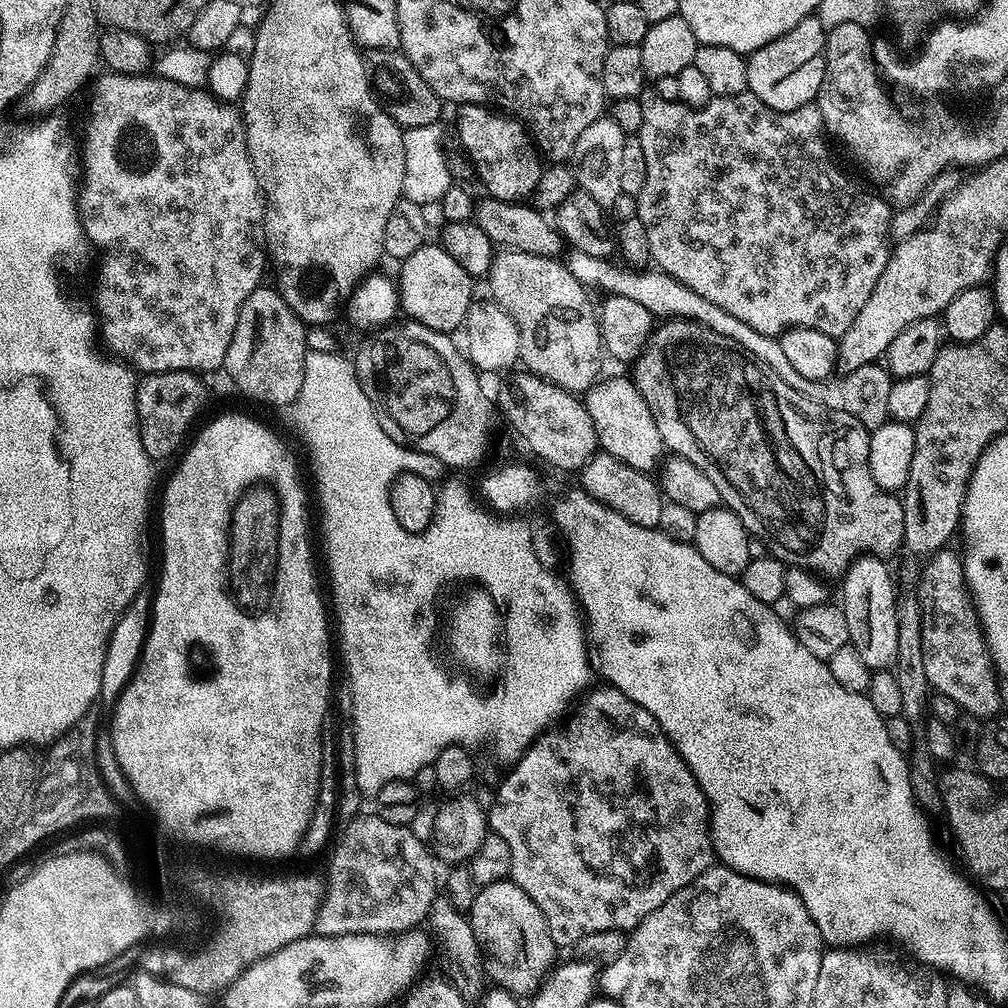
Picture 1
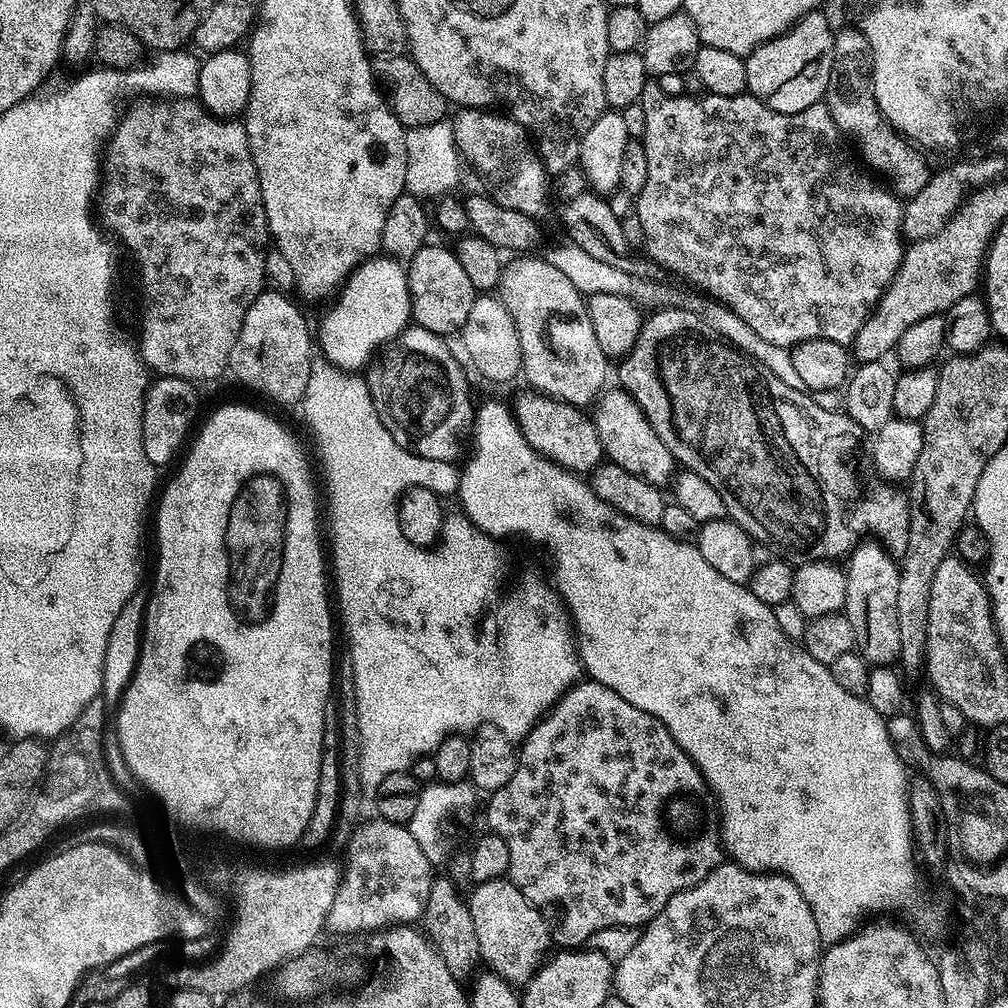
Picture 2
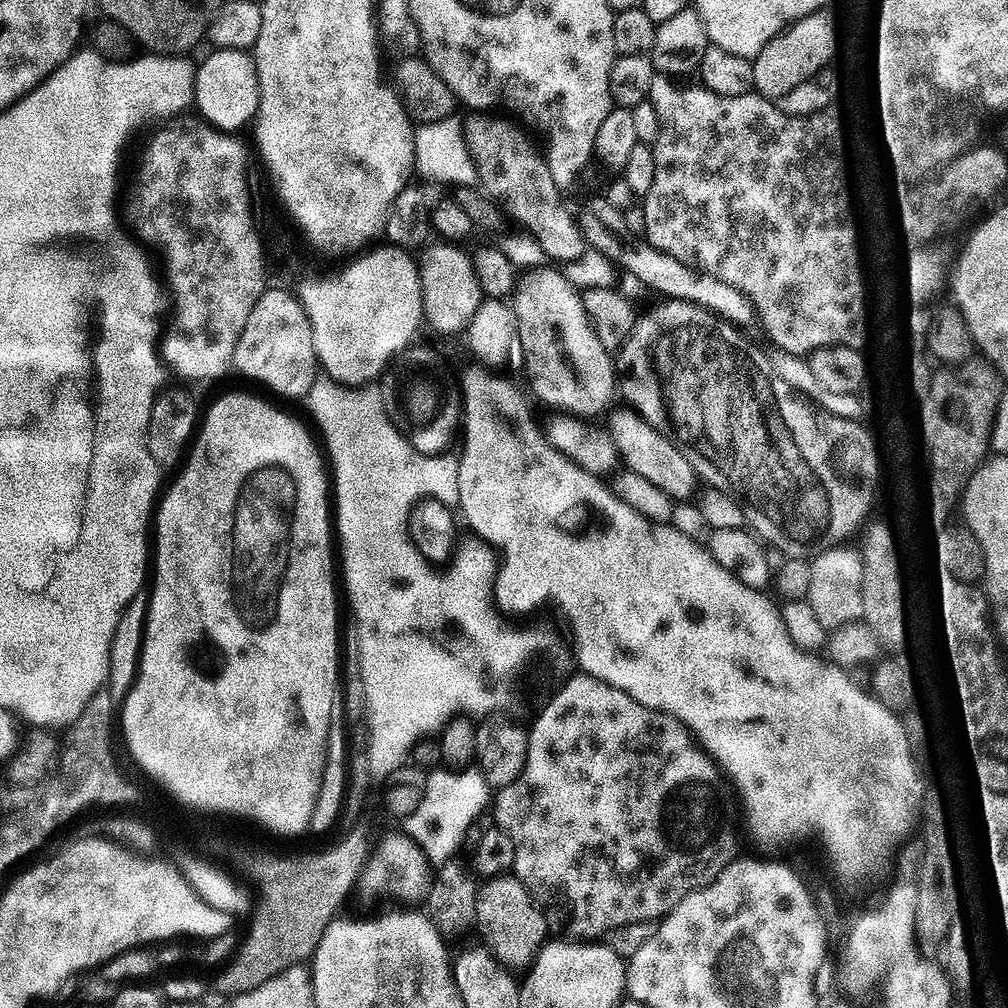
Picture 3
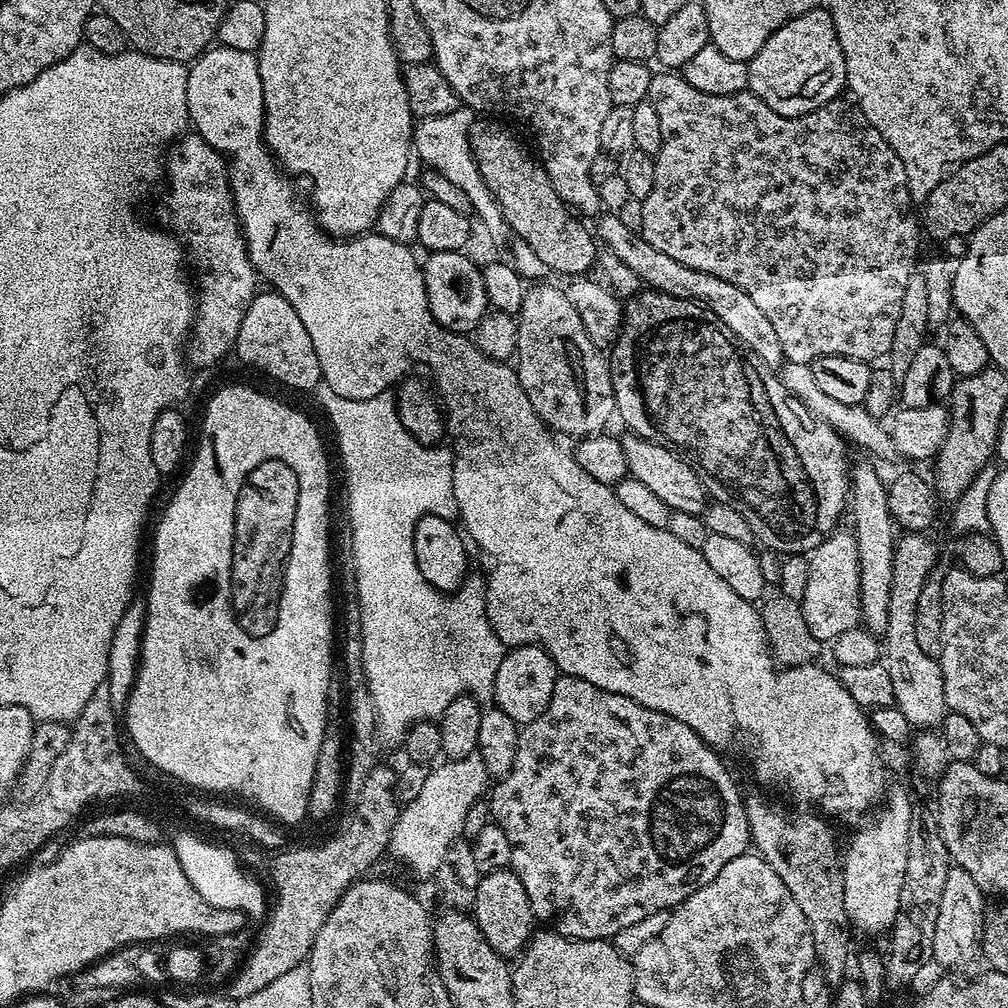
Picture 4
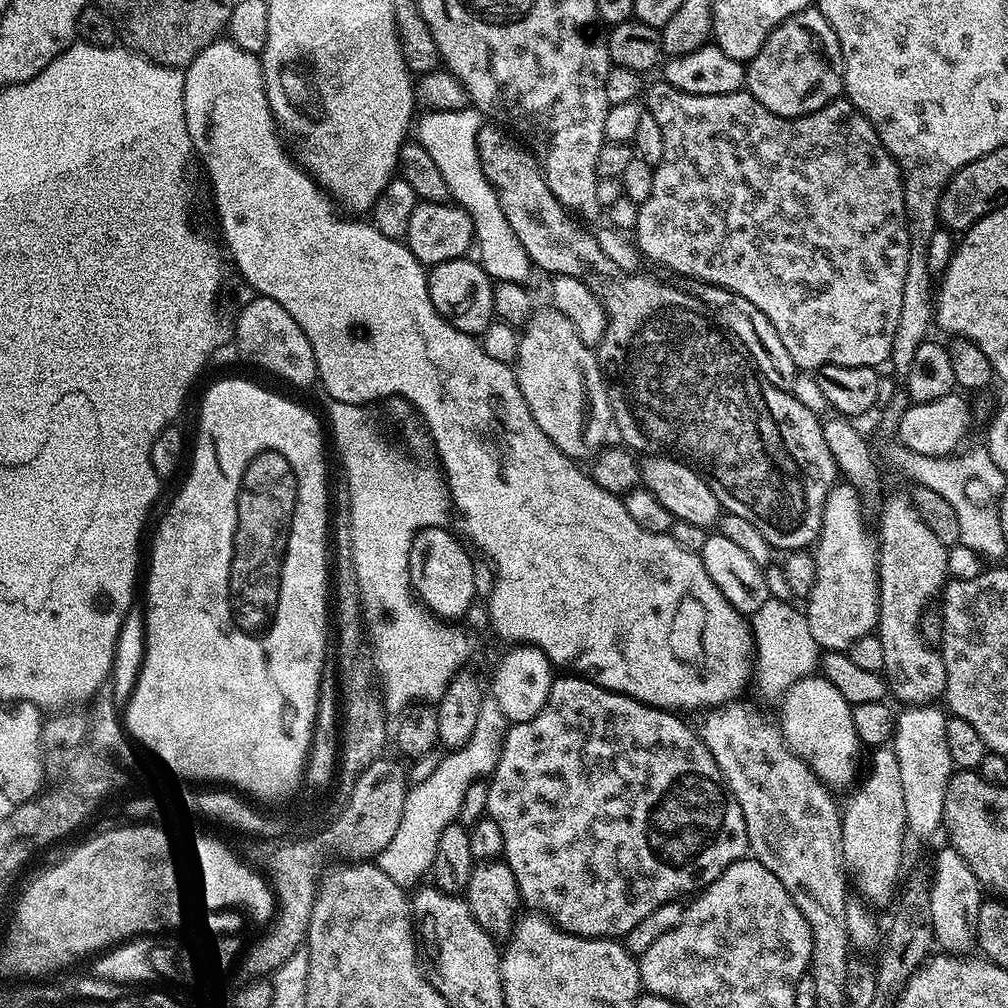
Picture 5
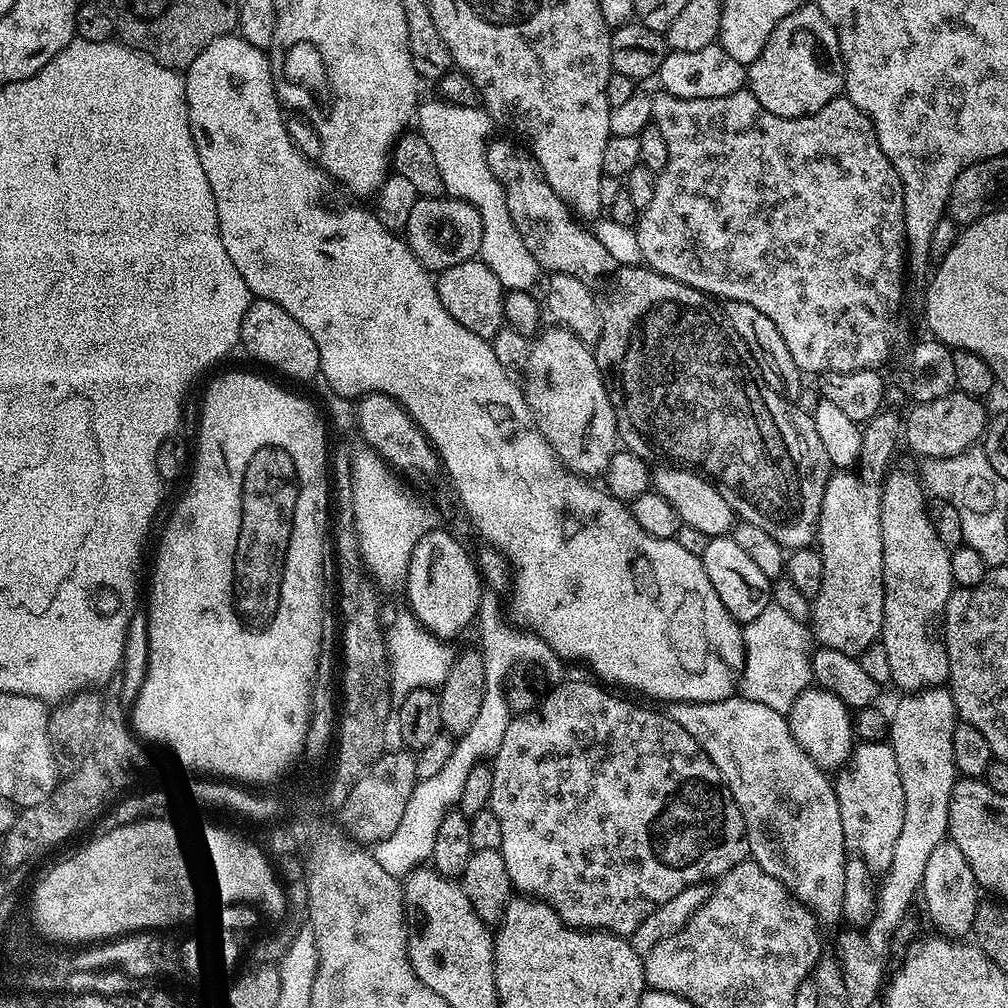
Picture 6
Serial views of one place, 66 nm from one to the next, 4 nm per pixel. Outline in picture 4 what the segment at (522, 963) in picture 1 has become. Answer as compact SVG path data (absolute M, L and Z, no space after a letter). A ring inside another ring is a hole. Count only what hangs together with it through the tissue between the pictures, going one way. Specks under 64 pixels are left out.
M511 870L485 872L481 875L474 905L474 919L486 942L490 942L492 949L505 958L516 958L523 953L533 939L534 929L538 924L532 913L526 886L522 886L520 879Z

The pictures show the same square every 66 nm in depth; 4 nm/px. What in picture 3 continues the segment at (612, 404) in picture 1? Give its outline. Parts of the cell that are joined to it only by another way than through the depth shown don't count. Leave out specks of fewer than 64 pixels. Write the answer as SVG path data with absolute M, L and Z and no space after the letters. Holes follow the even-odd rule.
M613 407L607 413L609 416L608 424L606 423L607 434L616 447L617 457L622 461L623 467L634 474L642 474L642 478L654 482L654 486L661 488L667 496L672 497L673 501L687 501L692 480L694 481L692 461L687 460L679 448L658 432L654 425L645 422L635 408L623 407Z

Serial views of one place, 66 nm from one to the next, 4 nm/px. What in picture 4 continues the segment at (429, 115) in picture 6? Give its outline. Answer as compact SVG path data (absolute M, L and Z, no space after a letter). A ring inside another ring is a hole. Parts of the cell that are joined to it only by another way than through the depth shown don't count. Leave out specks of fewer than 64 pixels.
M461 106L455 108L450 114L442 114L434 118L420 120L415 125L412 142L415 155L421 156L425 160L427 167L431 171L442 174L450 178L450 182L457 184L459 188L470 190L472 202L472 212L475 219L484 223L484 228L488 231L488 236L492 240L504 240L510 236L510 229L504 222L504 215L498 206L498 202L490 194L486 182L482 182L482 174L478 174L478 166L472 157L470 142L468 141L468 131L472 125L474 113L471 108Z

